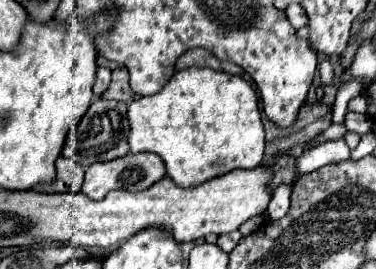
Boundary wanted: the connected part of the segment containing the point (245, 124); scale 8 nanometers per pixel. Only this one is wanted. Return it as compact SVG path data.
M185 68L185 70L179 70L173 74L173 78L165 84L165 88L153 96L141 96L137 100L133 100L127 108L127 116L129 116L129 148L133 154L137 152L155 152L161 156L163 164L165 164L165 170L167 170L167 176L171 176L175 180L175 184L183 186L183 188L189 188L189 186L197 186L209 178L215 178L215 176L221 176L231 170L249 170L249 168L255 168L259 166L261 158L263 158L263 150L265 150L265 132L263 132L263 122L261 122L261 112L257 108L257 94L255 90L251 88L249 82L245 82L241 76L237 74L227 74L227 72L221 72L221 70L211 70L211 68Z

